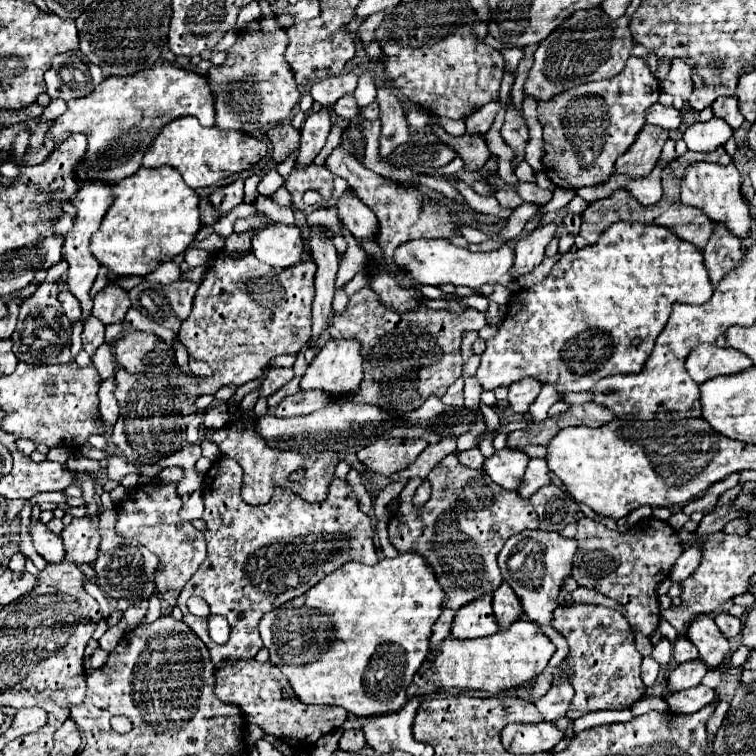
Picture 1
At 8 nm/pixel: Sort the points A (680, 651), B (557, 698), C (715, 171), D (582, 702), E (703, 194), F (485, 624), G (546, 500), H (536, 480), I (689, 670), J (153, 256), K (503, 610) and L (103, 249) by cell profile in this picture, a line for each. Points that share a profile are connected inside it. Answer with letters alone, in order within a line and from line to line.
A
B
C E
D
F
G
H
I
J L
K

